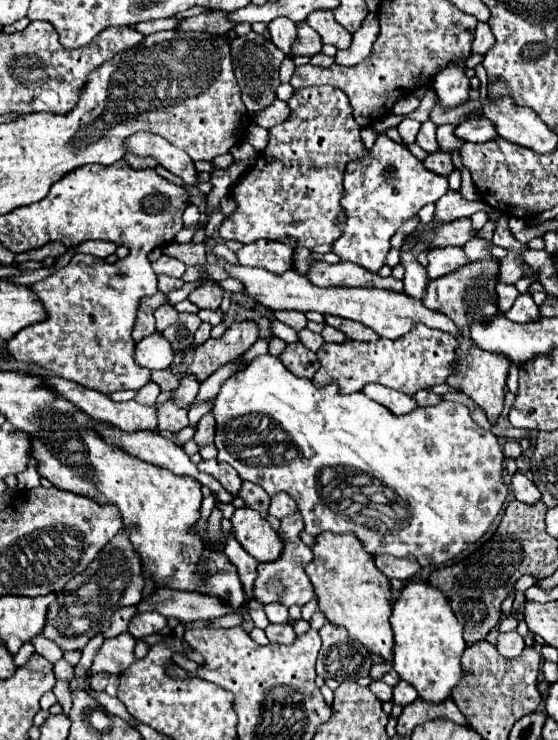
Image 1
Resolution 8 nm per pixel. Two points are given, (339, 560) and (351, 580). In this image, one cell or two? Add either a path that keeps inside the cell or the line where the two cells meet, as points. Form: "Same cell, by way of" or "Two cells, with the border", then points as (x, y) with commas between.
Same cell, by way of (347, 569)

